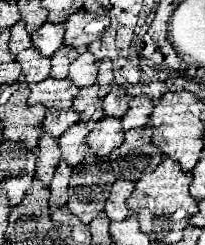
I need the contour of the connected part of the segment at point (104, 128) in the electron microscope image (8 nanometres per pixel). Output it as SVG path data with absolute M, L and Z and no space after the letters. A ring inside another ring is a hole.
M103 117L101 121L97 121L95 129L87 135L85 143L89 145L89 149L91 149L93 155L97 155L97 157L109 155L115 147L119 147L123 143L121 119Z

